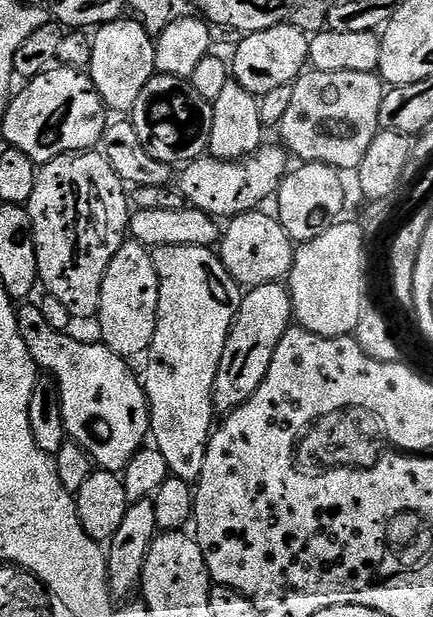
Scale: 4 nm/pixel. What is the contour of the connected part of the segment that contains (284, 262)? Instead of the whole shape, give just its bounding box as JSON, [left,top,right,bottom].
[217,210,296,289]

